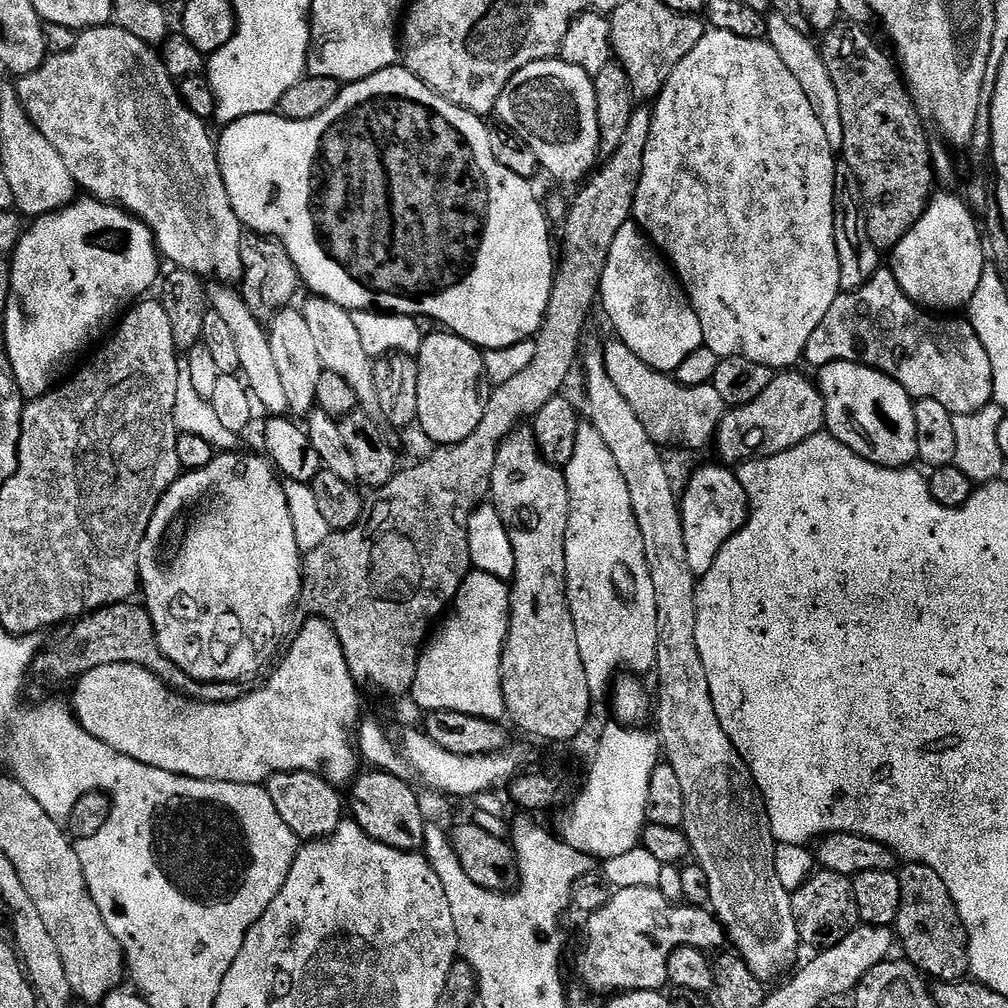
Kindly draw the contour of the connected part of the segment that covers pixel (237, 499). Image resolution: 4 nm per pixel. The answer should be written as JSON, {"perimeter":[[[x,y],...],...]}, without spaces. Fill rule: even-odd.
{"perimeter":[[[240,454],[217,455],[210,466],[197,472],[185,471],[174,481],[170,490],[166,490],[166,494],[158,502],[154,518],[150,518],[150,526],[146,530],[146,538],[142,538],[138,554],[140,580],[146,580],[142,602],[150,602],[148,614],[162,654],[173,669],[176,667],[178,671],[185,672],[192,680],[228,680],[225,684],[216,684],[212,688],[216,695],[213,697],[223,698],[225,701],[245,695],[246,688],[236,680],[243,676],[258,675],[268,663],[271,665],[281,655],[286,641],[293,635],[292,615],[295,614],[296,603],[300,596],[302,600],[302,593],[306,588],[304,561],[298,546],[296,527],[277,469],[263,455],[236,455]],[[190,500],[200,502],[200,516],[194,516],[184,506]],[[156,552],[182,554],[164,554],[180,556],[174,568],[164,570],[158,568]],[[180,590],[190,600],[180,600]]]}

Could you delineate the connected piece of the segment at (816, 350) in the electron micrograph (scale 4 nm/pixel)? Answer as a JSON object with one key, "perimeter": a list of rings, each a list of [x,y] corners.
{"perimeter":[[[881,266],[861,288],[855,288],[853,292],[844,292],[836,299],[834,306],[830,306],[826,318],[818,322],[818,330],[810,334],[810,342],[806,342],[802,360],[813,370],[819,370],[839,360],[855,364],[858,360],[856,352],[860,352],[859,359],[863,363],[870,368],[877,368],[882,374],[902,385],[913,401],[933,400],[946,406],[946,410],[953,416],[974,414],[987,404],[993,403],[990,358],[978,342],[967,319],[952,319],[956,318],[937,318],[925,311],[921,305],[914,303],[898,286],[891,267]]]}

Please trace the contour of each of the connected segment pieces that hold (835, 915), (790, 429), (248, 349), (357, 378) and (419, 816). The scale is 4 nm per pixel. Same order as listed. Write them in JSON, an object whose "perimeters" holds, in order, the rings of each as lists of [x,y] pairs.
{"perimeters":[[[[817,871],[804,885],[792,893],[792,913],[801,945],[823,950],[833,948],[860,924],[858,902],[854,902],[854,886],[849,877],[833,872]]],[[[784,370],[773,375],[770,386],[762,390],[754,402],[741,408],[733,408],[724,417],[718,433],[718,445],[735,462],[754,460],[774,454],[782,454],[802,442],[821,435],[825,431],[824,395],[796,370]]],[[[220,290],[215,297],[211,297],[210,304],[222,322],[230,326],[230,334],[234,334],[234,342],[238,342],[238,358],[240,359],[240,372],[246,381],[246,387],[254,397],[255,403],[260,404],[272,418],[280,418],[288,412],[286,402],[286,390],[282,387],[282,378],[278,375],[278,366],[274,363],[274,354],[270,350],[267,331],[262,327],[261,321],[248,311],[247,307],[241,306],[241,295],[234,290]]],[[[312,296],[302,305],[306,318],[306,326],[310,326],[310,334],[318,350],[318,358],[324,363],[324,371],[338,374],[338,378],[346,378],[350,388],[356,395],[356,403],[363,411],[376,414],[380,411],[378,390],[374,386],[373,357],[362,350],[362,338],[358,338],[358,329],[354,327],[352,313],[334,302],[324,300],[321,296]]],[[[368,770],[357,775],[351,785],[350,816],[370,838],[382,842],[399,852],[420,852],[424,847],[426,819],[420,809],[420,800],[407,788],[401,777],[379,770]]]]}

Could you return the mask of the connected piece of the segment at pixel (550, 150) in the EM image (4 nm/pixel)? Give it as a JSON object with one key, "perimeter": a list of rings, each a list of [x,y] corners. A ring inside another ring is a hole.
{"perimeter":[[[562,59],[539,60],[518,70],[506,86],[506,90],[502,90],[502,94],[496,99],[495,119],[500,119],[499,123],[503,127],[515,134],[526,146],[530,146],[530,150],[534,150],[534,158],[538,158],[543,171],[548,171],[554,179],[561,180],[564,184],[579,185],[587,181],[593,175],[602,156],[598,130],[598,102],[592,82],[593,77],[588,76],[586,70],[570,66]]]}

